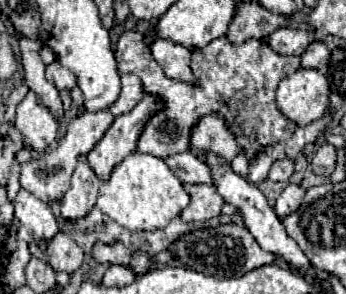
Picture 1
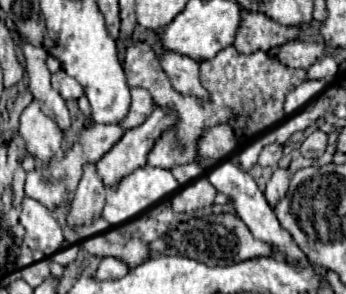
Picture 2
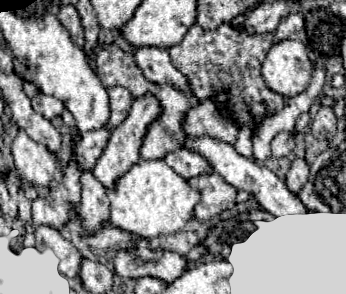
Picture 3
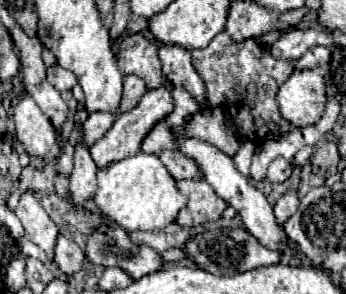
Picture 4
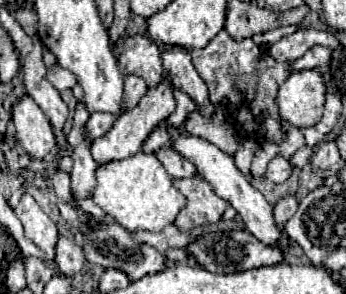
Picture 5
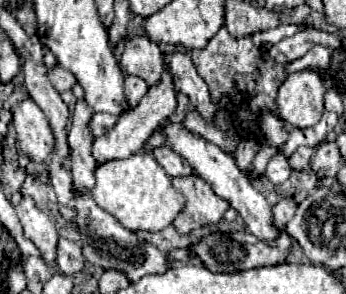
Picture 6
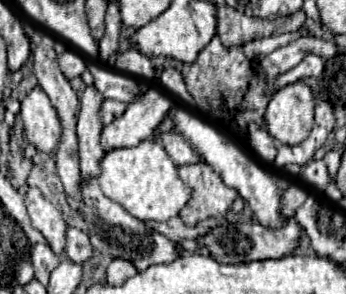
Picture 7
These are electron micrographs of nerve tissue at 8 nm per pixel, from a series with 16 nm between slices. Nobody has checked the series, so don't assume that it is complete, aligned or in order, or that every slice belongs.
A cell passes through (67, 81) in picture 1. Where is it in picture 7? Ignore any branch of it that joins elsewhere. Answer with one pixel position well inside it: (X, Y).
(73, 66)

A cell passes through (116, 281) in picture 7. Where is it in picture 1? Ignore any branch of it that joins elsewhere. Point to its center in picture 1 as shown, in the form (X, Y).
(117, 277)

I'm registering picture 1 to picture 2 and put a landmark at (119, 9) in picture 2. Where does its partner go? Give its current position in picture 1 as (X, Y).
(113, 0)

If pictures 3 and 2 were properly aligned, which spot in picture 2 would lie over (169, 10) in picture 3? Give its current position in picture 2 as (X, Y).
(208, 23)

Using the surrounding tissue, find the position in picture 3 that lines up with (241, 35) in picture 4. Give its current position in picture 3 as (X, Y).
(213, 22)

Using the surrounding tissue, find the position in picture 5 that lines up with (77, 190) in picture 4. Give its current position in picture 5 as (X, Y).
(77, 190)

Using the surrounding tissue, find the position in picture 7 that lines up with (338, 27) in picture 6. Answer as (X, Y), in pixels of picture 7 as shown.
(333, 34)

